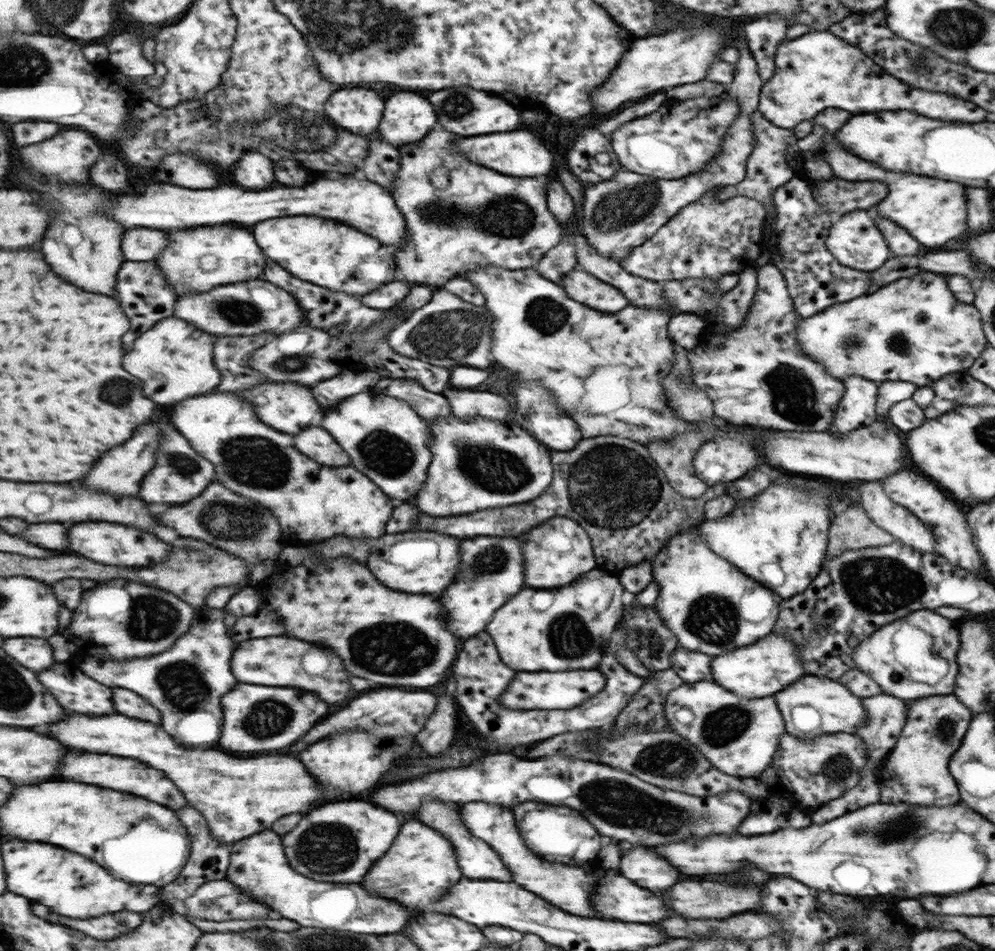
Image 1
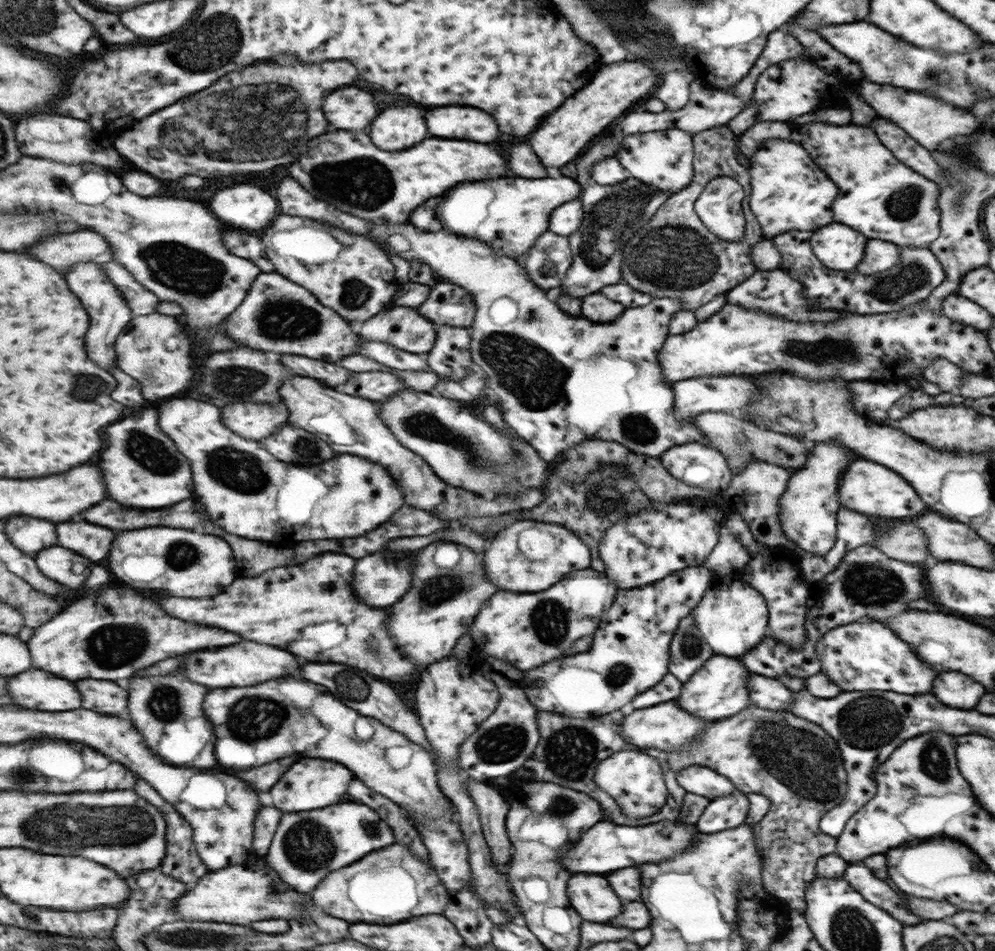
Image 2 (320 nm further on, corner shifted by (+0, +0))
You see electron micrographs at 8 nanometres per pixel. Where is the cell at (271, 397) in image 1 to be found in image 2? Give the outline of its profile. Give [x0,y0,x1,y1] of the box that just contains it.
[222,402,290,441]

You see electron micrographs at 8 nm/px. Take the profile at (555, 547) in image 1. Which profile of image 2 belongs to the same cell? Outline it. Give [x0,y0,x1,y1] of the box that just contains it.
[485,519,590,592]

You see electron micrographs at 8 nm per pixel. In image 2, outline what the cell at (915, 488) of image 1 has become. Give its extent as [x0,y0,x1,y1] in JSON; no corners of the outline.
[838,460,925,518]

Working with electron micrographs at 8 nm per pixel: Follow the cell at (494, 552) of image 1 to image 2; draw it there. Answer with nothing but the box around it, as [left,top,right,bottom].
[384,541,497,667]

